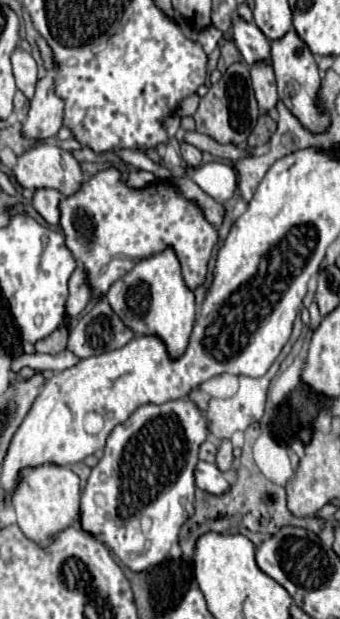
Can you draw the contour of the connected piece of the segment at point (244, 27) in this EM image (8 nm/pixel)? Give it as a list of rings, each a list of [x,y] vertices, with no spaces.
[[[235,18],[231,34],[233,34],[233,42],[235,42],[237,50],[243,54],[243,58],[249,66],[253,62],[269,62],[271,40],[255,24]]]

